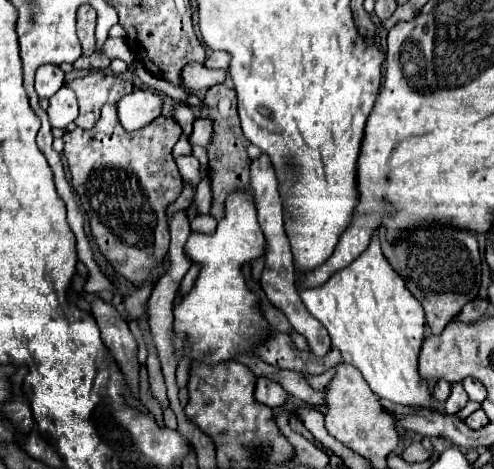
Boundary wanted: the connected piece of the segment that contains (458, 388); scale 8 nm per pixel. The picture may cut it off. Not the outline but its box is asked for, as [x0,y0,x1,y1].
[444,383,468,415]

